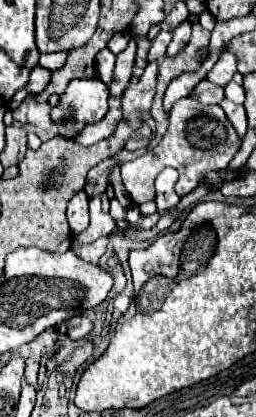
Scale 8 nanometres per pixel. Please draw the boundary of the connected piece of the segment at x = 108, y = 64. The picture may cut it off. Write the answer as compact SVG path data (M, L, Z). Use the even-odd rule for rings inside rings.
M101 49L95 58L96 76L105 83L111 85L113 79L113 67L115 67L115 55L109 49Z

